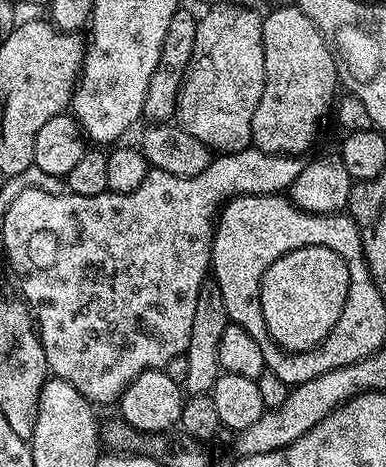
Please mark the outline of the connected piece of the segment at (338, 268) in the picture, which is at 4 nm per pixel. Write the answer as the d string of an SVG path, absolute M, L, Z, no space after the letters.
M299 247L271 263L261 280L261 310L267 323L267 331L273 337L274 346L281 345L286 354L300 355L309 349L316 349L331 330L339 323L349 298L349 272L345 260L331 247Z

